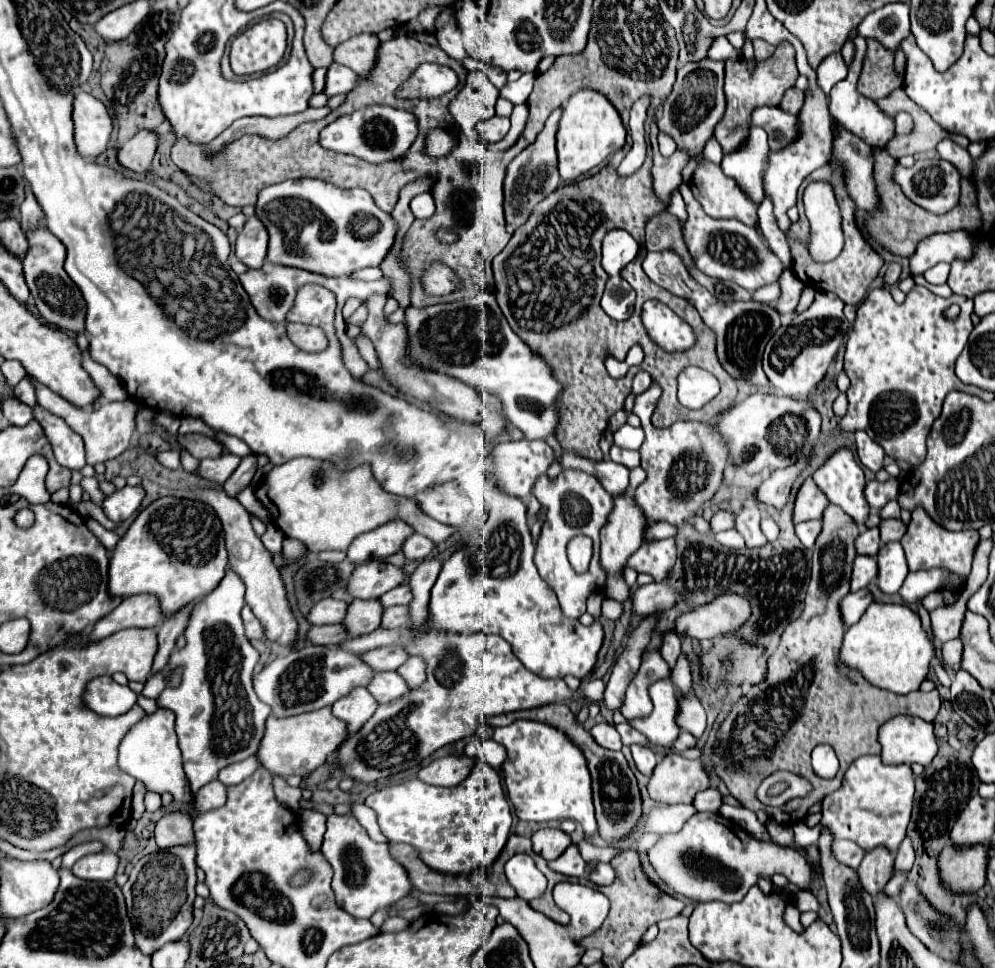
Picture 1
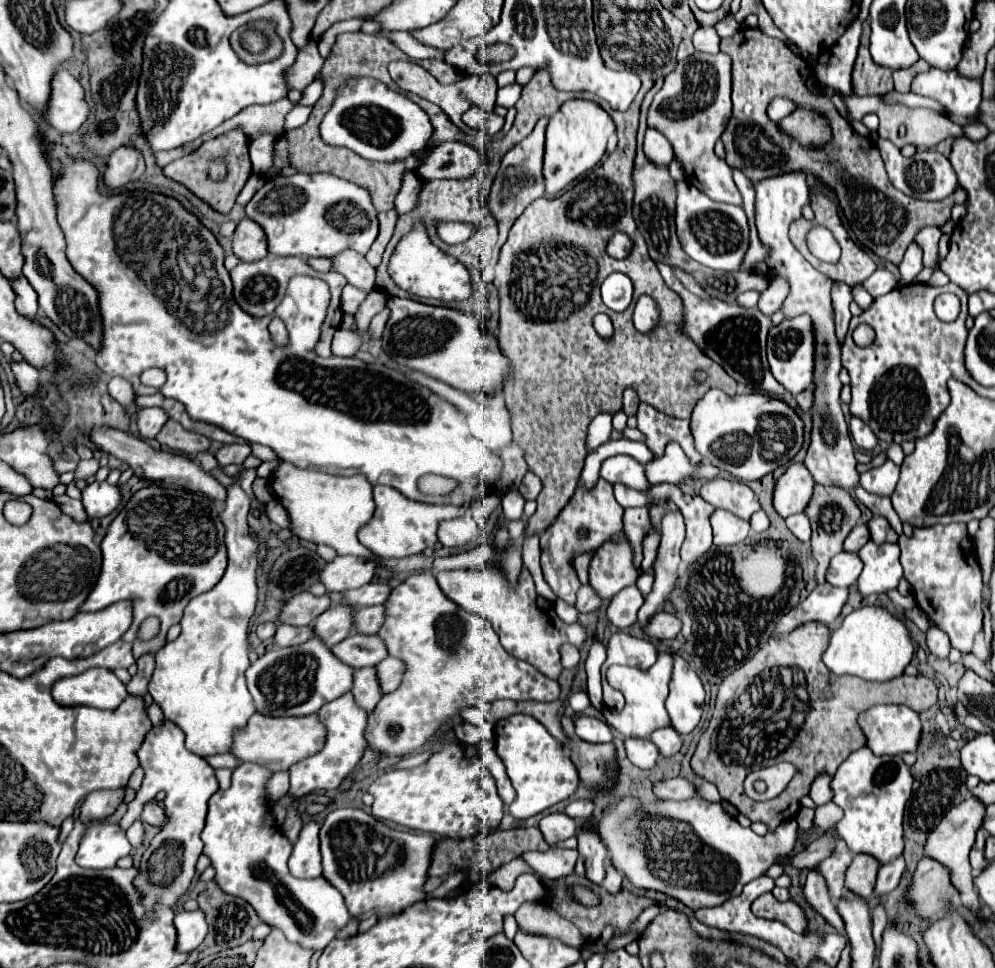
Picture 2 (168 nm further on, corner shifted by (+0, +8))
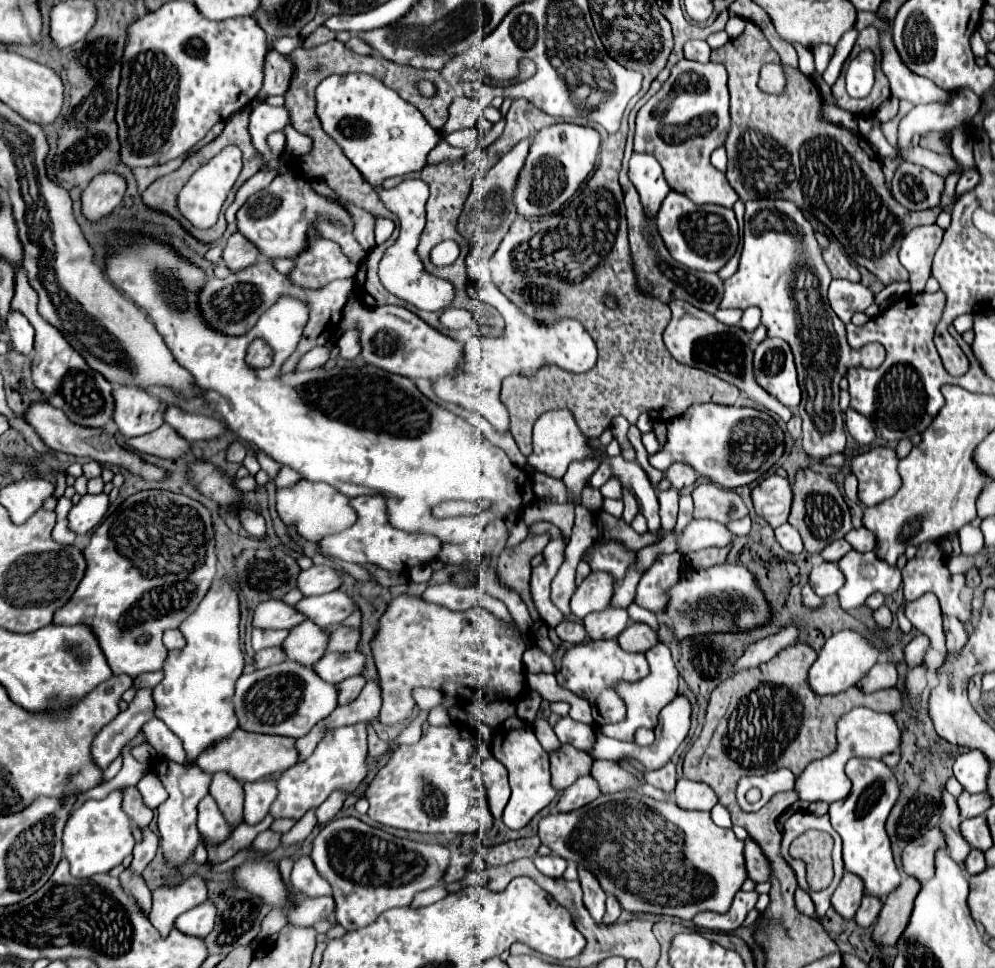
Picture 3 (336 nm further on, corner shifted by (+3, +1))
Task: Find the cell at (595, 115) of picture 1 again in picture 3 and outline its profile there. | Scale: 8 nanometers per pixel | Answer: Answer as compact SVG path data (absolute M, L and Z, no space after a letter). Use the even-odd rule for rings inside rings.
M558 123L558 125L542 129L532 139L532 147L530 147L528 159L524 161L524 167L520 171L520 179L516 181L516 211L518 211L518 215L526 217L526 219L538 219L542 215L556 213L576 193L580 183L594 169L598 151L600 151L600 133L596 129L570 125L570 123Z

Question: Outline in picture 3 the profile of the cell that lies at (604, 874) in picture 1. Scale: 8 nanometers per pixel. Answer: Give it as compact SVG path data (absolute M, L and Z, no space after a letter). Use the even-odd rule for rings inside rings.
M608 895L608 901L606 901L606 915L604 915L604 923L606 925L610 925L610 923L614 923L618 917L620 917L620 903L612 897L612 895Z

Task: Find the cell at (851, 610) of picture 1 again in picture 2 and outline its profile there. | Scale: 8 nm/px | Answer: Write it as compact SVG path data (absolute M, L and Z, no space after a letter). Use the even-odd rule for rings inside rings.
M819 584L807 600L803 600L797 608L793 608L781 618L773 636L787 634L793 628L813 620L831 624L841 616L841 610L847 604L847 600L849 600L849 588L833 588L831 584Z

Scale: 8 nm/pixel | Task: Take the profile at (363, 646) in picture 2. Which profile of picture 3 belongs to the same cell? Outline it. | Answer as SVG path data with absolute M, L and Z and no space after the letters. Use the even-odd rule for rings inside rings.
M360 651L326 653L320 661L316 661L312 665L312 669L316 671L316 675L320 675L320 679L336 685L348 677L358 675L364 669L364 661L366 661L366 657Z

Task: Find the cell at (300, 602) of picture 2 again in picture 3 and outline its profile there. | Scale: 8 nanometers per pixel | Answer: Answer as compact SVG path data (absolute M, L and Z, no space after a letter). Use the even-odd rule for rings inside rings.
M270 599L266 603L260 603L254 609L252 627L260 629L292 629L298 623L302 623L306 617L300 615L292 605L286 605L278 599Z

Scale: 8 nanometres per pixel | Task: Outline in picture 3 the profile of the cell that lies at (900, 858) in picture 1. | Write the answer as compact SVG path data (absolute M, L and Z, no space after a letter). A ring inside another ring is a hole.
M864 897L860 909L858 909L856 917L854 917L854 921L856 921L860 927L872 927L874 921L876 921L876 915L880 913L880 907L882 907L882 901L880 901L880 899Z

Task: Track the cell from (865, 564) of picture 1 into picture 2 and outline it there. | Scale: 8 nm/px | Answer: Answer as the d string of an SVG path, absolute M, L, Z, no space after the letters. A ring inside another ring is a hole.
M839 552L833 556L831 566L827 570L827 582L833 586L851 586L859 578L859 572L863 568L863 562L857 554L851 552Z

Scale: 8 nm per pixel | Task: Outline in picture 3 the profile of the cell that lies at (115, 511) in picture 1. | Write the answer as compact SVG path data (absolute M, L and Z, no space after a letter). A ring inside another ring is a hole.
M84 495L68 513L68 529L76 535L84 535L96 527L108 509L108 495Z

